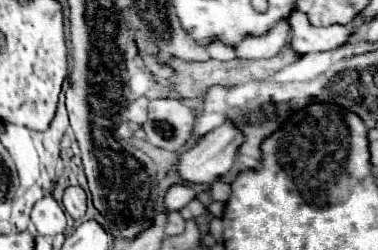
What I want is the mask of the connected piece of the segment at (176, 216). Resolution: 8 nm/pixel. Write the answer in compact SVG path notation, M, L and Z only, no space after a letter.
M171 212L169 214L169 222L167 222L167 228L165 228L167 234L183 234L185 232L185 220L179 212Z

